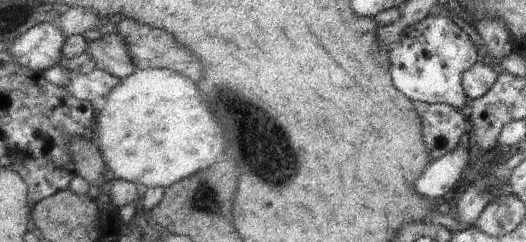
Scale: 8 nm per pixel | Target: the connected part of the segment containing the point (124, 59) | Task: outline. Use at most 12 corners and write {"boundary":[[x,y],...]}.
{"boundary":[[111,33],[90,42],[99,69],[120,79],[137,69],[126,38]]}

